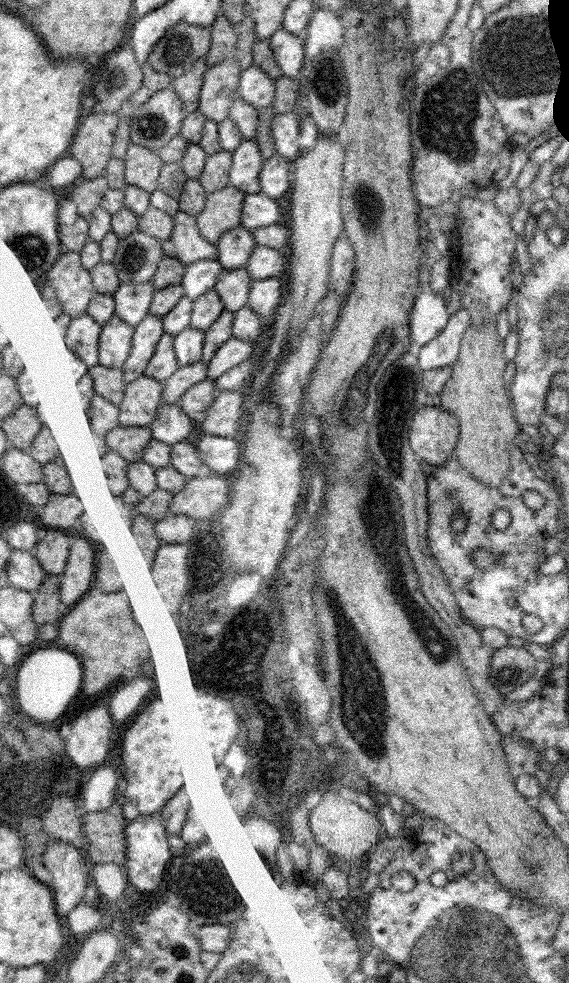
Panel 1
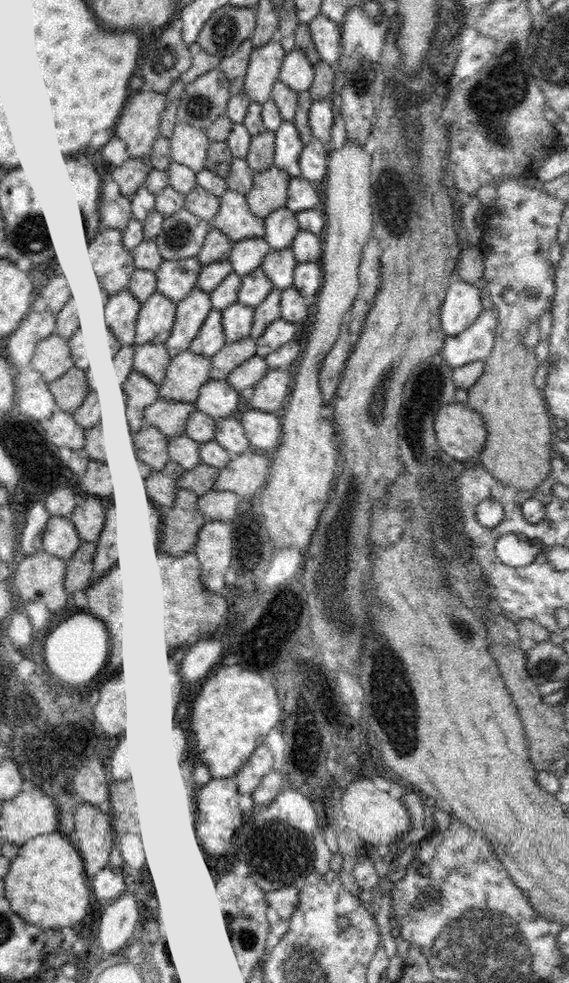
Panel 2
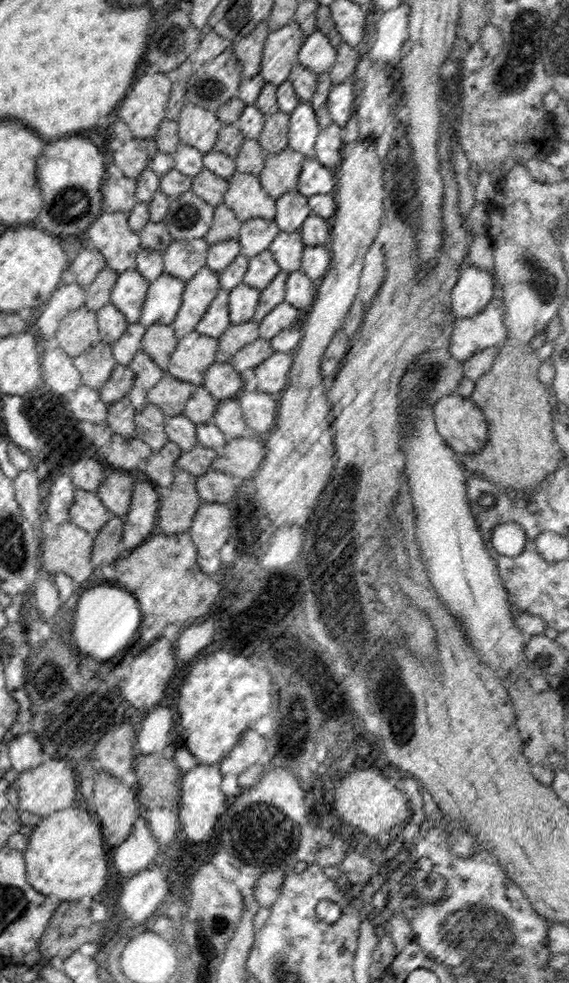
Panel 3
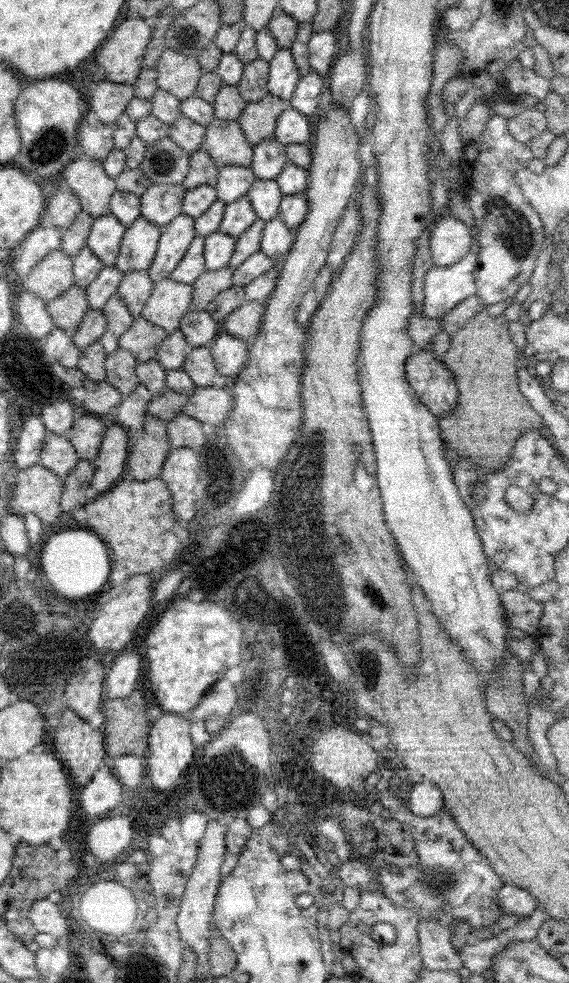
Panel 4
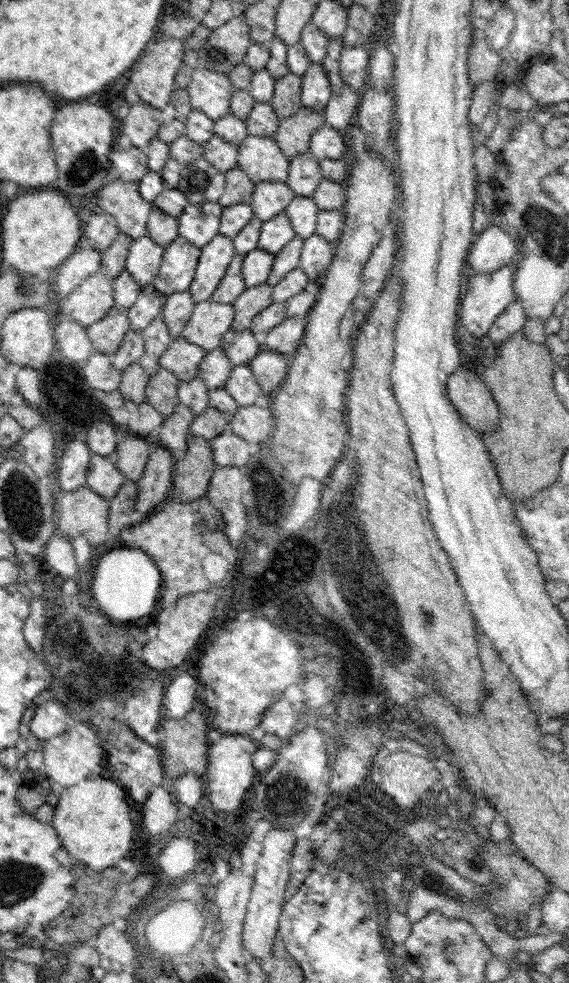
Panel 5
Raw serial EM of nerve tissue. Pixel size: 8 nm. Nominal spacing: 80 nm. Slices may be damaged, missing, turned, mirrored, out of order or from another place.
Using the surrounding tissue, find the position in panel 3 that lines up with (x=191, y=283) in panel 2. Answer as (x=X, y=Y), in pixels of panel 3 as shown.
(x=196, y=266)

